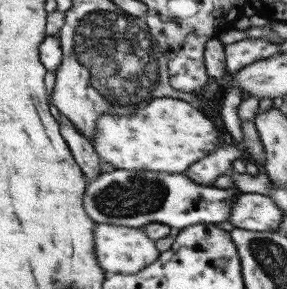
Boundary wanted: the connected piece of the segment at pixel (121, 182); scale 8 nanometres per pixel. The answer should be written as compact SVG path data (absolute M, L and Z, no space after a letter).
M118 169L90 180L85 193L85 206L97 225L108 223L143 229L149 224L160 223L182 231L200 224L229 221L233 203L240 194L243 192L236 187L222 189L218 185L200 185L186 173L160 174Z

